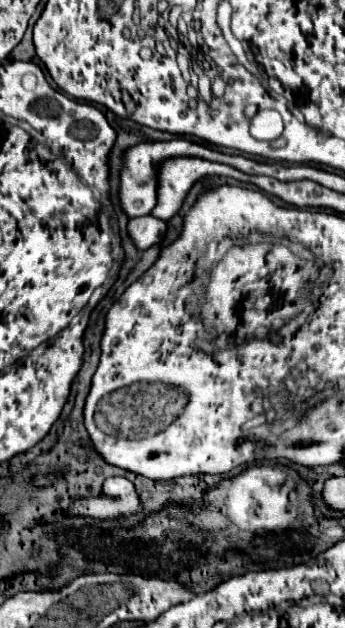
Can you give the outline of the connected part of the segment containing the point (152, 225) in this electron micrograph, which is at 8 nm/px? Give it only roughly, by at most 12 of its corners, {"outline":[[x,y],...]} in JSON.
{"outline":[[130,219],[128,231],[140,251],[164,239],[162,219]]}

